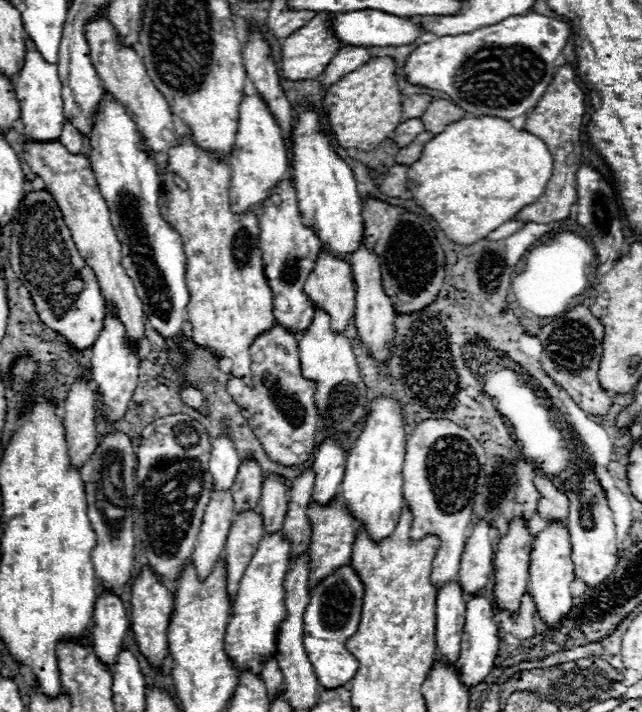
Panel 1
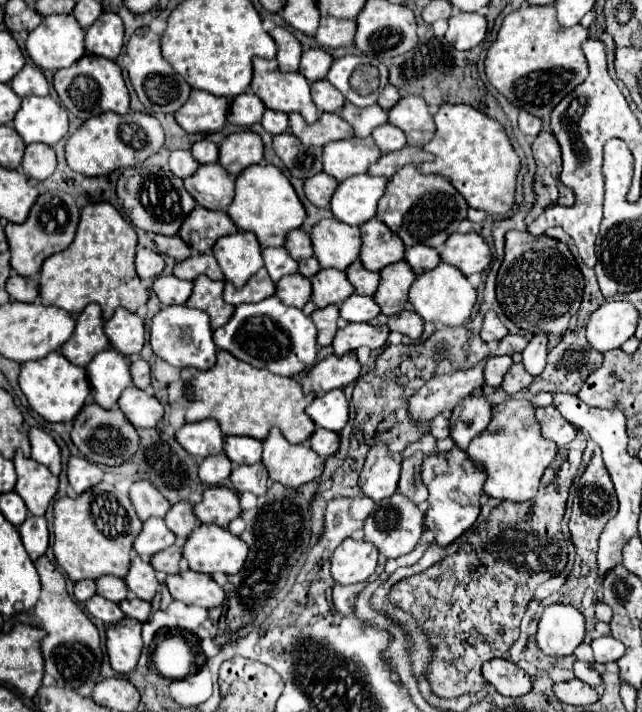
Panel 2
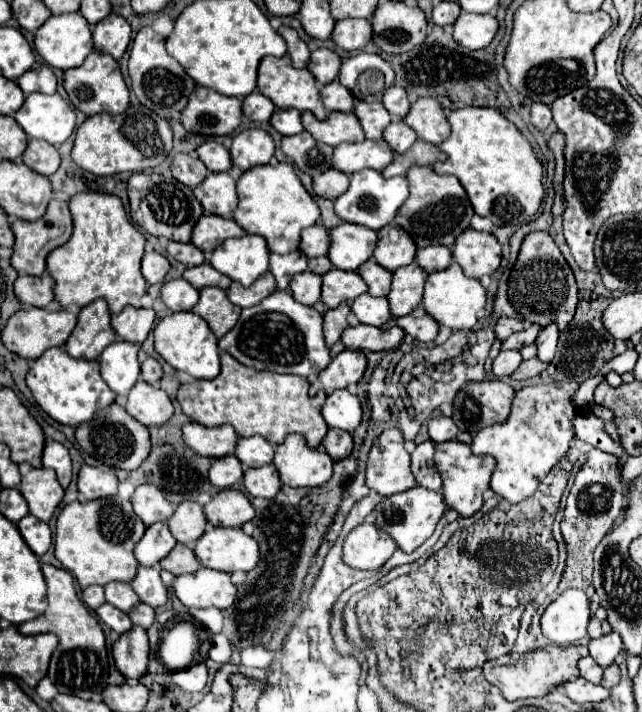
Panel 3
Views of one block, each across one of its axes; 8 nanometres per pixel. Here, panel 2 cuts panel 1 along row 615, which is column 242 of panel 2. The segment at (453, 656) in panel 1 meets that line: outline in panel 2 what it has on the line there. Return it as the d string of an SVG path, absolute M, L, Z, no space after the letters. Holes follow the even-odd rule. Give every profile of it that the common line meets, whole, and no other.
M226 436L224 454L232 464L256 464L262 460L262 442L250 436Z

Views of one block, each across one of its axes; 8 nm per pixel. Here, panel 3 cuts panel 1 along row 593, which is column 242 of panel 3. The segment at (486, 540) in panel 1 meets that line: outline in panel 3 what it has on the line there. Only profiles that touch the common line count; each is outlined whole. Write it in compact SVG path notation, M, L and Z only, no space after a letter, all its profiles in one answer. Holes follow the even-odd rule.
M236 456L218 458L210 468L210 482L216 488L232 488L242 480L242 462Z

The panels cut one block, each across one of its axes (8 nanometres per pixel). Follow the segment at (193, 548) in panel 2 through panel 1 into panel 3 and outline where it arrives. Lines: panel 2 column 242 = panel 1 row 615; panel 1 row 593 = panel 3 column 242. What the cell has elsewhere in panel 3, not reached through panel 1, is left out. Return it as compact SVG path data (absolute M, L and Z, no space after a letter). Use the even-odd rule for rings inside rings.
M212 528L196 542L194 552L202 566L220 572L248 572L260 560L258 542L242 528Z

